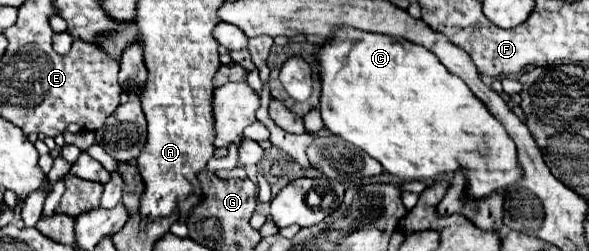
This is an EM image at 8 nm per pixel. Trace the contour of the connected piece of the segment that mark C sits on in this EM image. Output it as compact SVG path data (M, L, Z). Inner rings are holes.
M342 27L332 41L322 47L318 61L322 77L320 113L326 129L378 159L388 173L400 177L402 181L424 181L462 171L468 183L464 191L468 199L488 197L490 193L504 191L524 179L516 145L502 123L468 89L468 85L460 77L448 73L438 57L434 57L428 49L406 39Z

